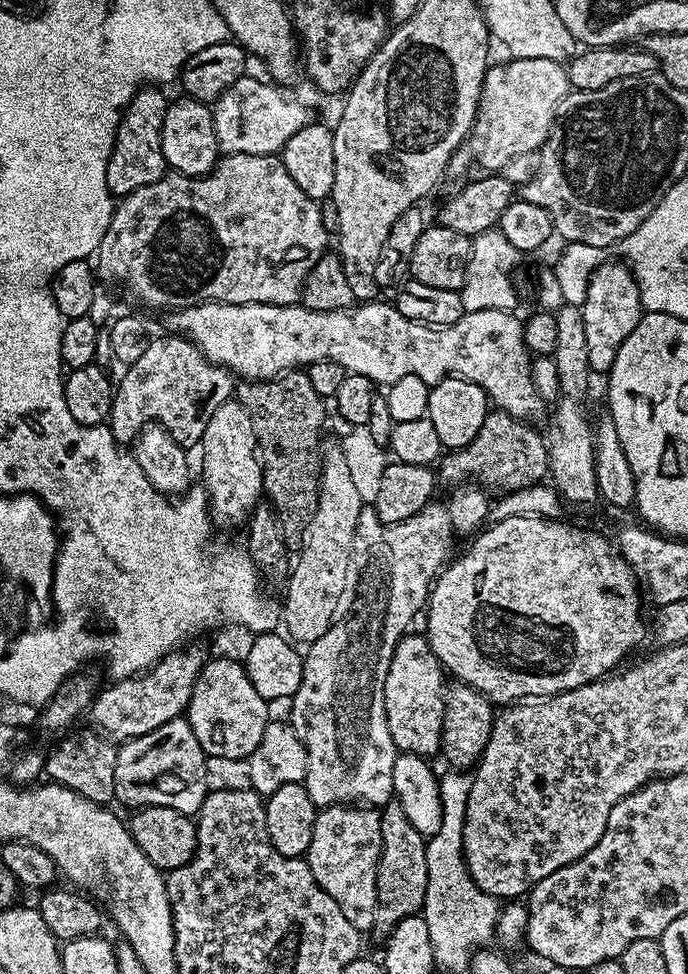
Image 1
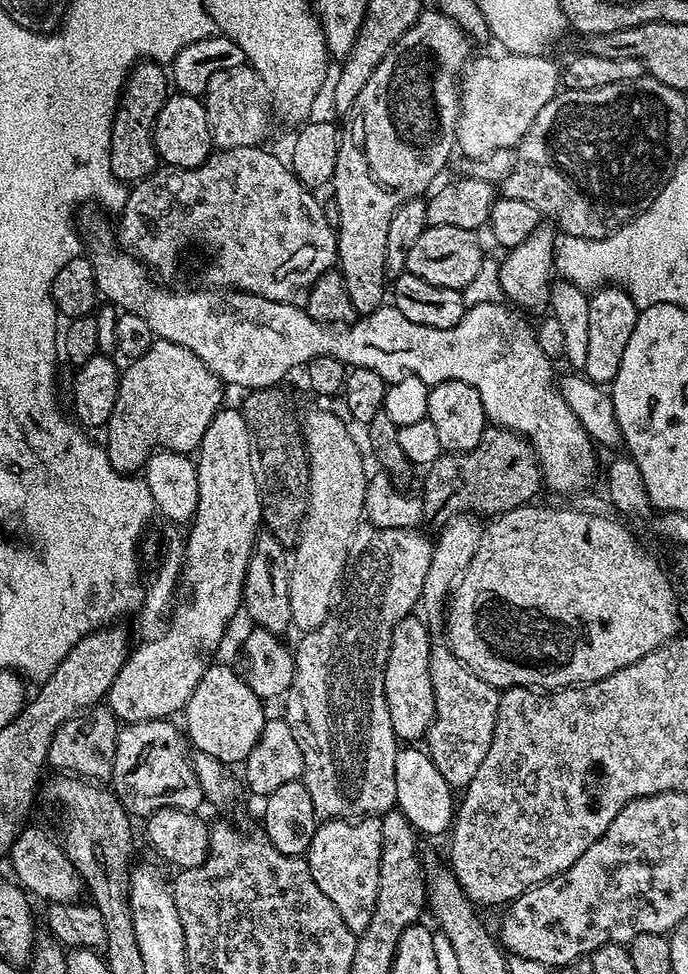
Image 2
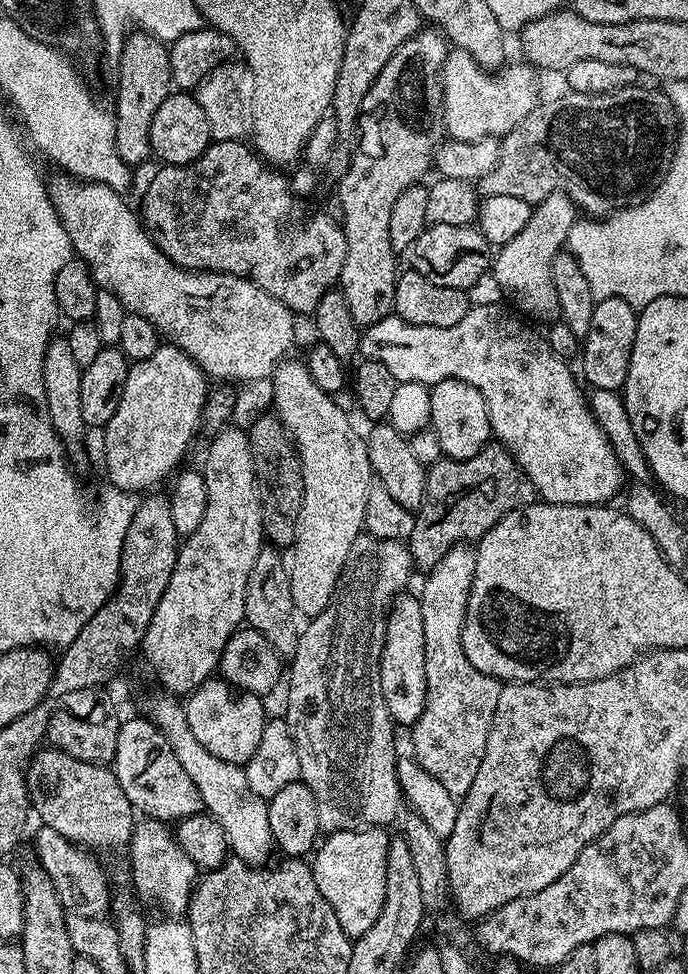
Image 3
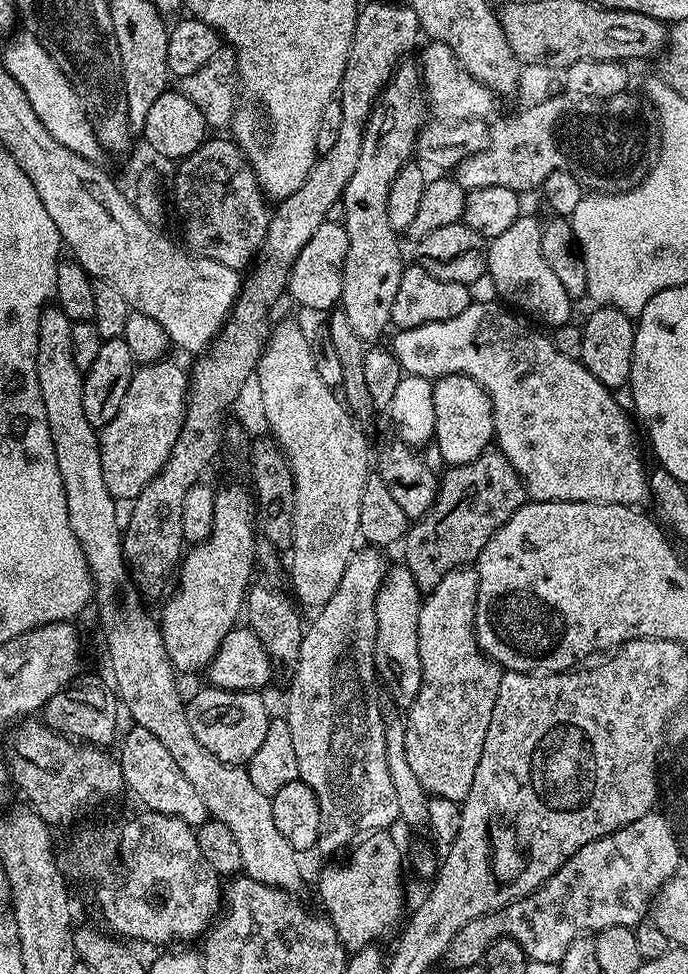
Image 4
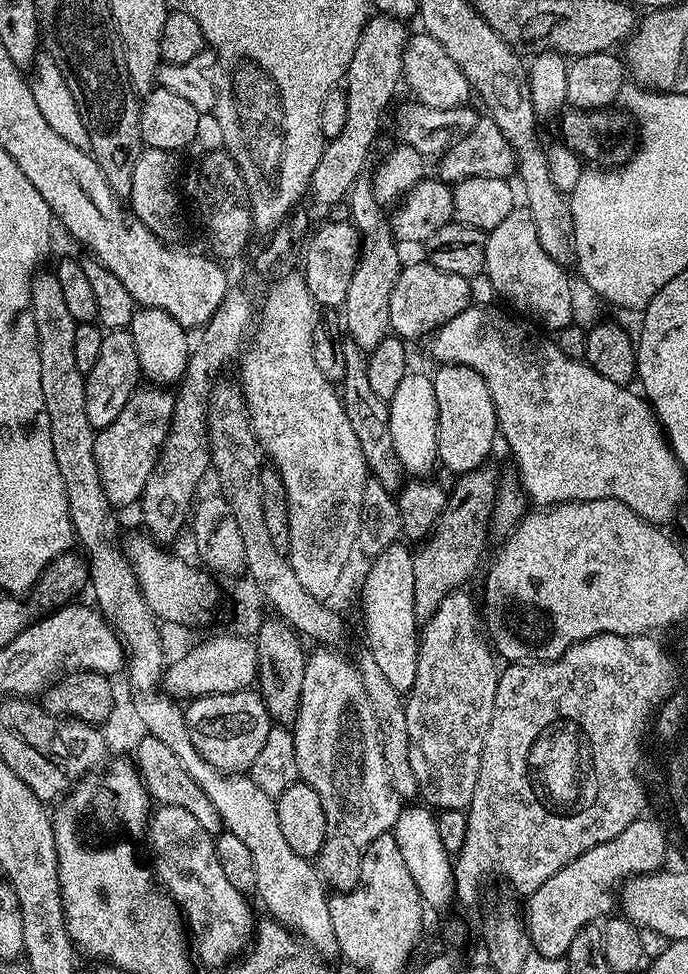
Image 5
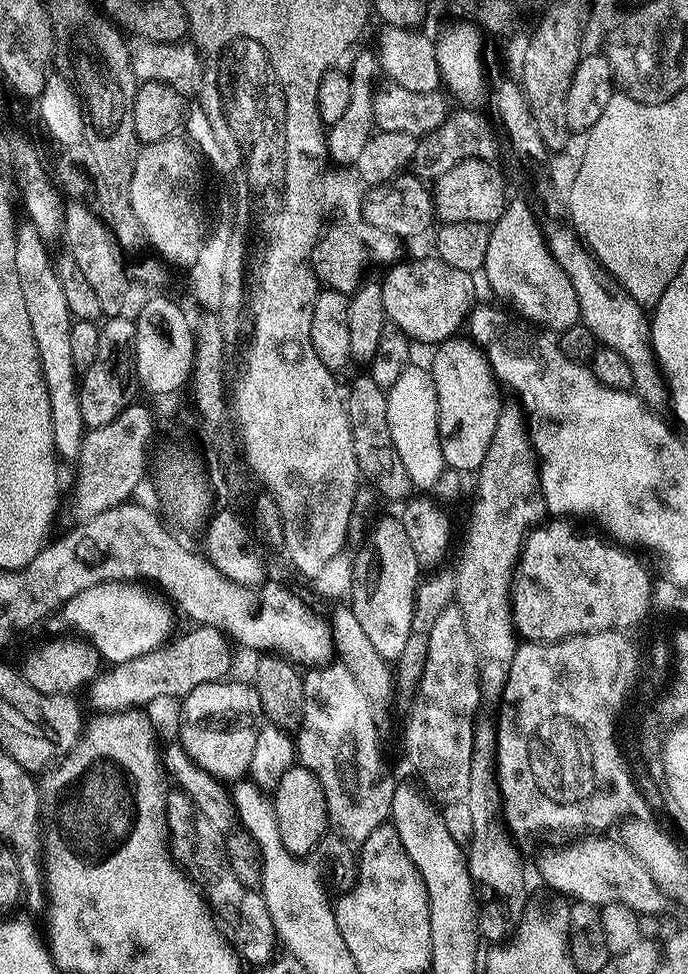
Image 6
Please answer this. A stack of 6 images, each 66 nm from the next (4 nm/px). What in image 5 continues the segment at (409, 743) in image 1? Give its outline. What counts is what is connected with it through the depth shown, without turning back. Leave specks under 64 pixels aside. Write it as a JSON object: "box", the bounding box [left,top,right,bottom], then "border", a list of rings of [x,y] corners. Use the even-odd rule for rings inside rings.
{"box":[360,543,418,694],"border":[[[403,543],[389,545],[371,557],[364,585],[360,588],[360,608],[364,611],[364,632],[368,635],[367,651],[374,654],[374,662],[382,669],[382,675],[402,694],[412,691],[414,674],[418,674],[418,621],[414,614],[414,558],[413,549],[403,548]]]}

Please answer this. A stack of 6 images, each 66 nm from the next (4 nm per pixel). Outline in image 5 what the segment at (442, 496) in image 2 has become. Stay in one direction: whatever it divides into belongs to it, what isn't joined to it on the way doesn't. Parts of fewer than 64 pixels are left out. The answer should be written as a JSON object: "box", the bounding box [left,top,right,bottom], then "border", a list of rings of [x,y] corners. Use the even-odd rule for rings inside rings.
{"box":[413,466,498,621],"border":[[[491,466],[475,468],[455,477],[456,485],[448,492],[446,506],[436,519],[430,535],[413,551],[414,558],[414,614],[417,621],[429,620],[442,598],[459,589],[476,572],[488,528],[492,524],[492,511],[496,505],[498,475]]]}

